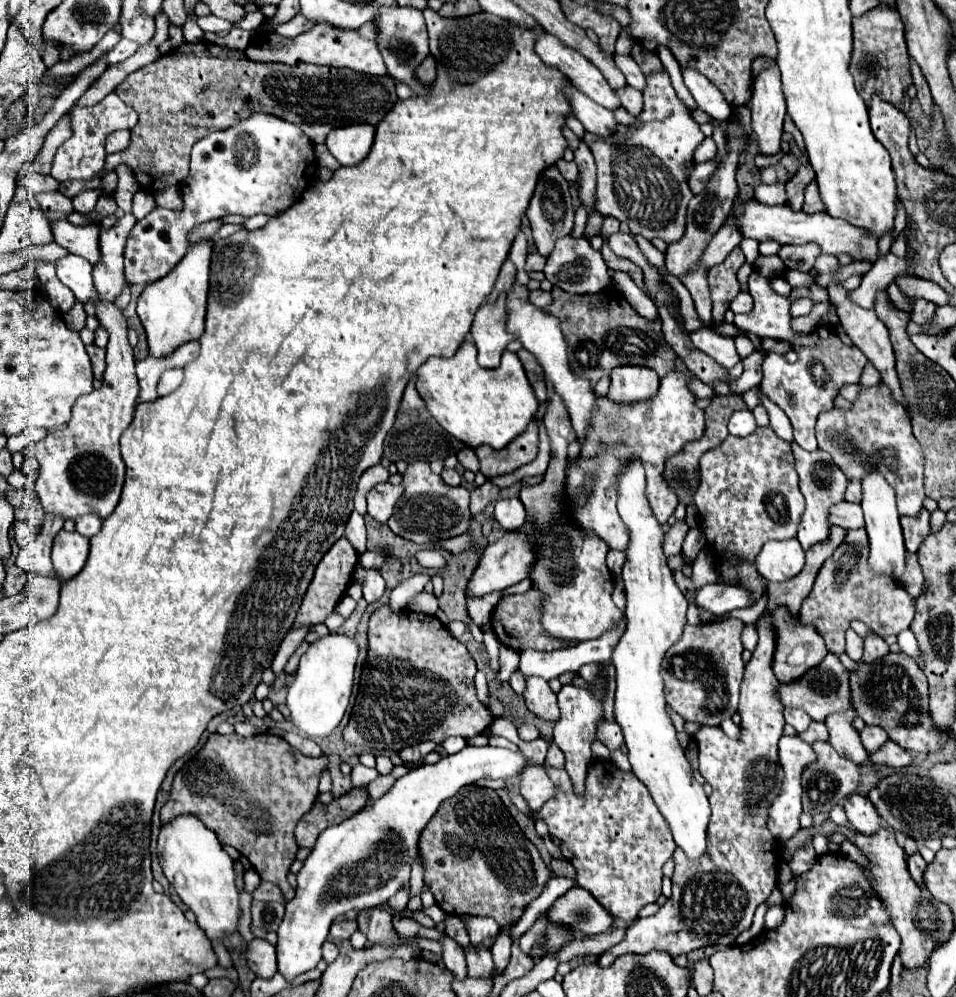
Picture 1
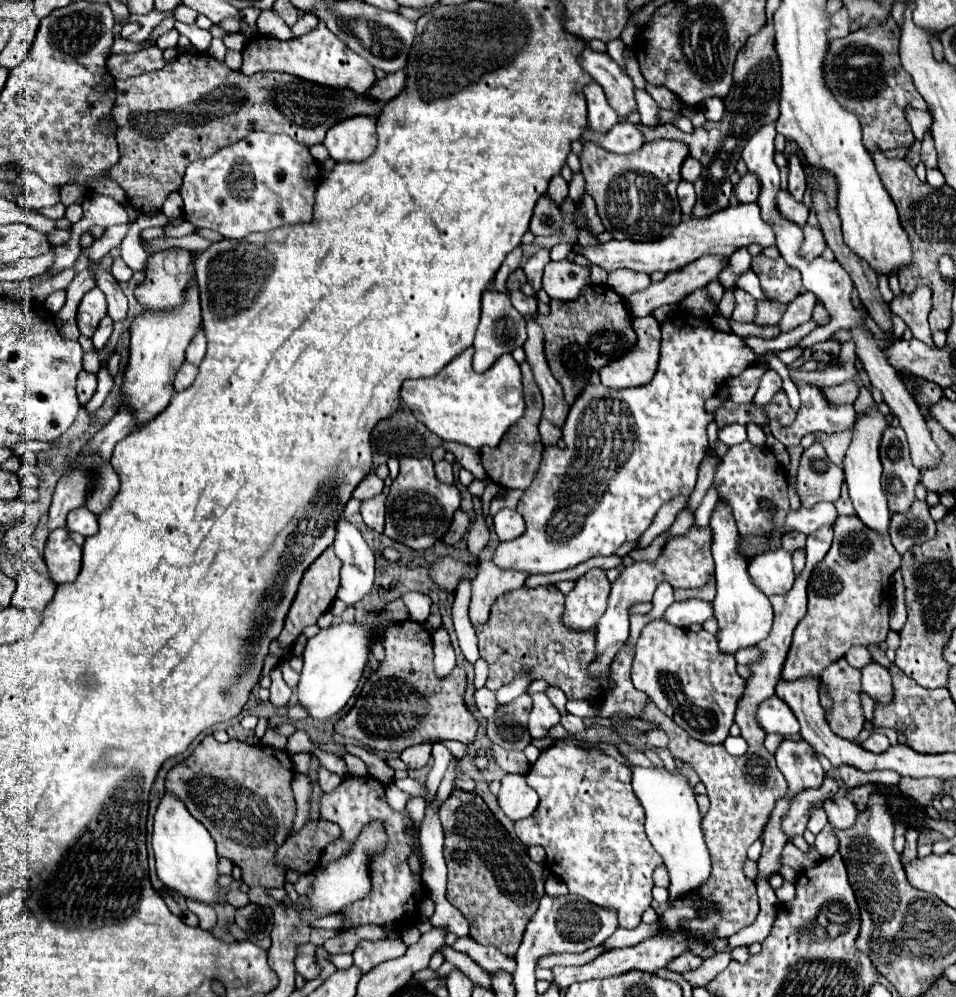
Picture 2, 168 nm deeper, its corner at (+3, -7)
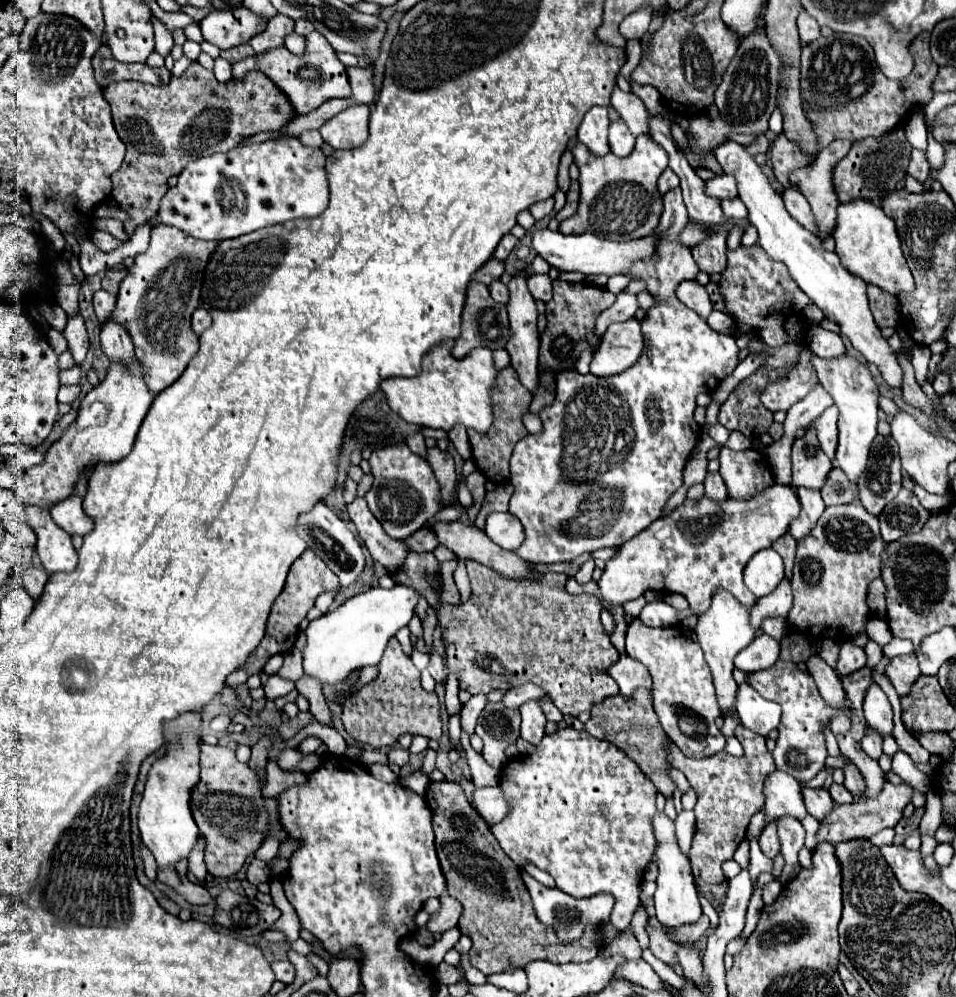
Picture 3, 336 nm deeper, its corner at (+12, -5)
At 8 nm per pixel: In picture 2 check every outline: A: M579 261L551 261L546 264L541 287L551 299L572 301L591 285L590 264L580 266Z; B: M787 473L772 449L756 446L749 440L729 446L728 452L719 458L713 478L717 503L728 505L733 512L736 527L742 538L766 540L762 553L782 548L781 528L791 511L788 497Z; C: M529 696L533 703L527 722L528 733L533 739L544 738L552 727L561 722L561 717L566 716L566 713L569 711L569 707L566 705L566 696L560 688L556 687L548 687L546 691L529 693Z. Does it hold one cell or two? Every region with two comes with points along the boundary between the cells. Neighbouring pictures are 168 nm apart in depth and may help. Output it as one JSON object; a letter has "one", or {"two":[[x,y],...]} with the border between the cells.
{"A":"one","B":"one","C":{"two":[[546,691],[545,694],[561,716]]}}

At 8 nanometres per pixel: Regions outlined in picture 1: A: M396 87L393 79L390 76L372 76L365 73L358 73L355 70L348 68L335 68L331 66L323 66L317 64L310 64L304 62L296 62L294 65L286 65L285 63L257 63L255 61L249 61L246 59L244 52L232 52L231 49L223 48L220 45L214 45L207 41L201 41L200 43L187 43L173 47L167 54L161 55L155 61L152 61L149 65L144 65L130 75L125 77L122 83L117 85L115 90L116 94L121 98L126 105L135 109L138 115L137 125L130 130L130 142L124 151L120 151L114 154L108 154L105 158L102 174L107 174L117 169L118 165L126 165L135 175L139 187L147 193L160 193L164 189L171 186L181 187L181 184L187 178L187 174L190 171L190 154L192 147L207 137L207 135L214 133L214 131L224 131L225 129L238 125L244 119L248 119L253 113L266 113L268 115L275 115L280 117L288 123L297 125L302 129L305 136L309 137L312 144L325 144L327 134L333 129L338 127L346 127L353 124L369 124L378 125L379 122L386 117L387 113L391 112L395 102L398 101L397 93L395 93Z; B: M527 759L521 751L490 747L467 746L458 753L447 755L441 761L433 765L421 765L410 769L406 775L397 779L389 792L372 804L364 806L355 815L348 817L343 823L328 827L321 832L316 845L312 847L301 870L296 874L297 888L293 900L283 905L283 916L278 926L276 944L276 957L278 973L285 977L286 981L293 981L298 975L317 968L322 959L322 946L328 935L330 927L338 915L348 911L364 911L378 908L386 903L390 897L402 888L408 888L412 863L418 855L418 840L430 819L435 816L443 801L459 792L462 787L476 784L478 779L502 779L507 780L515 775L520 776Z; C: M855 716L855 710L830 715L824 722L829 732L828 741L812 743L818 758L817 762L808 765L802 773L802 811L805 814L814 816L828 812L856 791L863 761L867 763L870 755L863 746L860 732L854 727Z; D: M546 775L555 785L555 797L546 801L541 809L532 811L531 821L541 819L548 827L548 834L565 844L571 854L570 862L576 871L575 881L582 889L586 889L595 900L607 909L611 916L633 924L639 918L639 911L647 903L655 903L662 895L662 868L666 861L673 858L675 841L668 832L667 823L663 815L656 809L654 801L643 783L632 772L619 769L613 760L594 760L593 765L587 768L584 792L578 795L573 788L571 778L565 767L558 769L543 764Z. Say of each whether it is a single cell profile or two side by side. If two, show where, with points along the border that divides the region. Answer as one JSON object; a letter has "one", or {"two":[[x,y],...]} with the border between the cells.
{"A":"one","B":"one","C":{"two":[[828,739],[828,742],[840,755],[861,767]]},"D":"one"}

